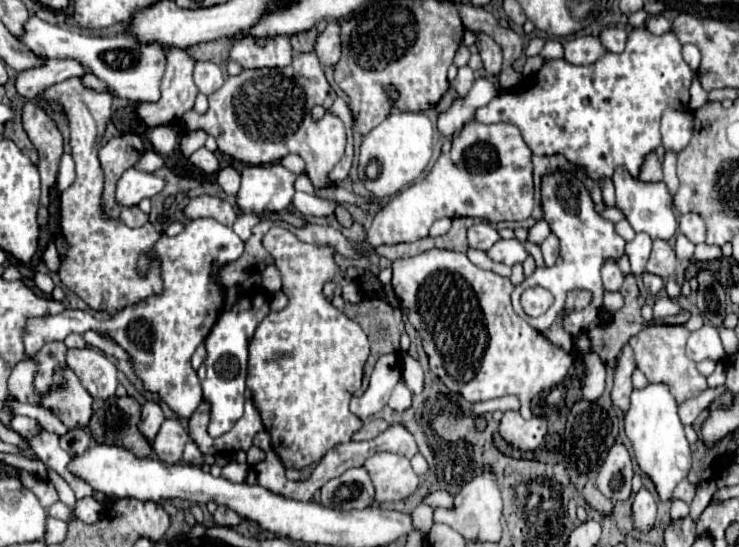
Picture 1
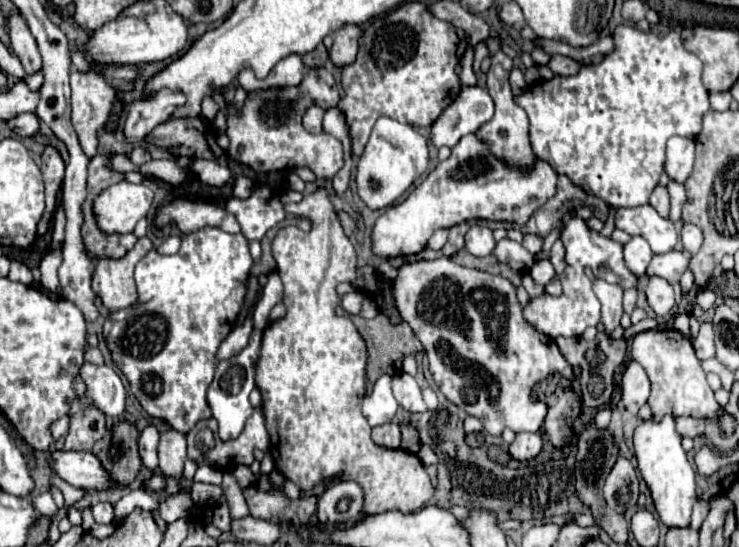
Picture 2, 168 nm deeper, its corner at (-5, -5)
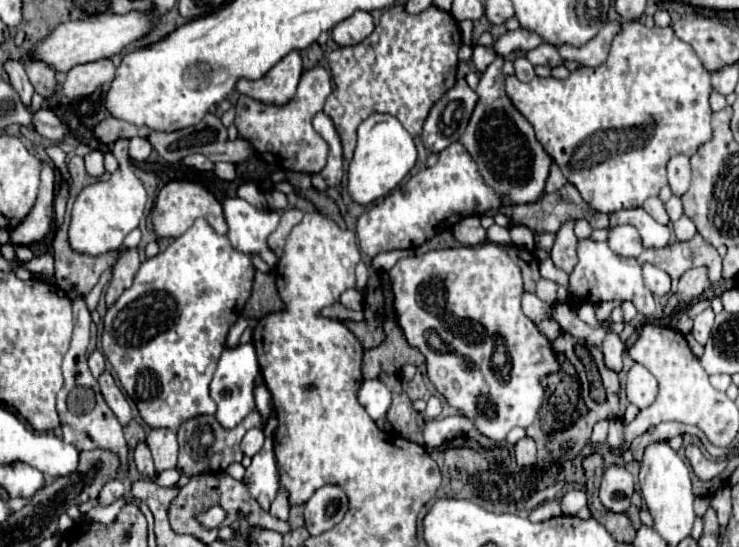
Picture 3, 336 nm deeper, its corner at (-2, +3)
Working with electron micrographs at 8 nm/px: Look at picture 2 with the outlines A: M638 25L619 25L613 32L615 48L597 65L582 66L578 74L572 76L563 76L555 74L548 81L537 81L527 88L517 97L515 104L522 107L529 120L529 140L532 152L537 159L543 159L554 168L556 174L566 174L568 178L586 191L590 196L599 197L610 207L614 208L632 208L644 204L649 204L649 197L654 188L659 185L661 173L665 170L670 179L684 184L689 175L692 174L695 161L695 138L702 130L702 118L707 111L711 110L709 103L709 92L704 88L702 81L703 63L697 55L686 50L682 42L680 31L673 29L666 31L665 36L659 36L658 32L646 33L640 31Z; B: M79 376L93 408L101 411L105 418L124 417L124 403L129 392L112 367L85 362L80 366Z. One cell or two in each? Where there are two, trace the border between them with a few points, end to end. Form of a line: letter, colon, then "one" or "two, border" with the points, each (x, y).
A: two, border (694, 138), (674, 134), (666, 142), (664, 154), (665, 169)
B: one

